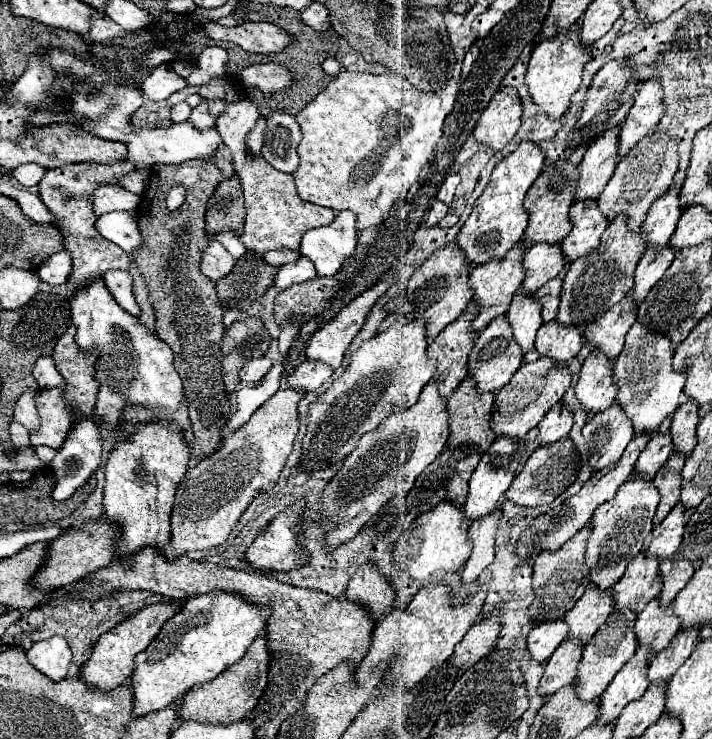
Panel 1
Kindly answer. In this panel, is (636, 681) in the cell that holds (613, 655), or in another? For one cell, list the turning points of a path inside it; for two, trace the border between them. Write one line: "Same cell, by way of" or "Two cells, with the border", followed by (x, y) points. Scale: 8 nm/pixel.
Two cells, with the border (599, 699), (604, 694), (606, 687), (616, 676), (616, 673), (636, 654), (637, 648)

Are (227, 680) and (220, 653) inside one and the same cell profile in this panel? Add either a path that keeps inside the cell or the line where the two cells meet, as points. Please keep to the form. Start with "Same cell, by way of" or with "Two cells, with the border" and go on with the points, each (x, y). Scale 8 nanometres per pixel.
Two cells, with the border (189, 691), (194, 687), (209, 683), (222, 671), (232, 666), (232, 663), (239, 661), (248, 650), (248, 647), (252, 646), (256, 637)

